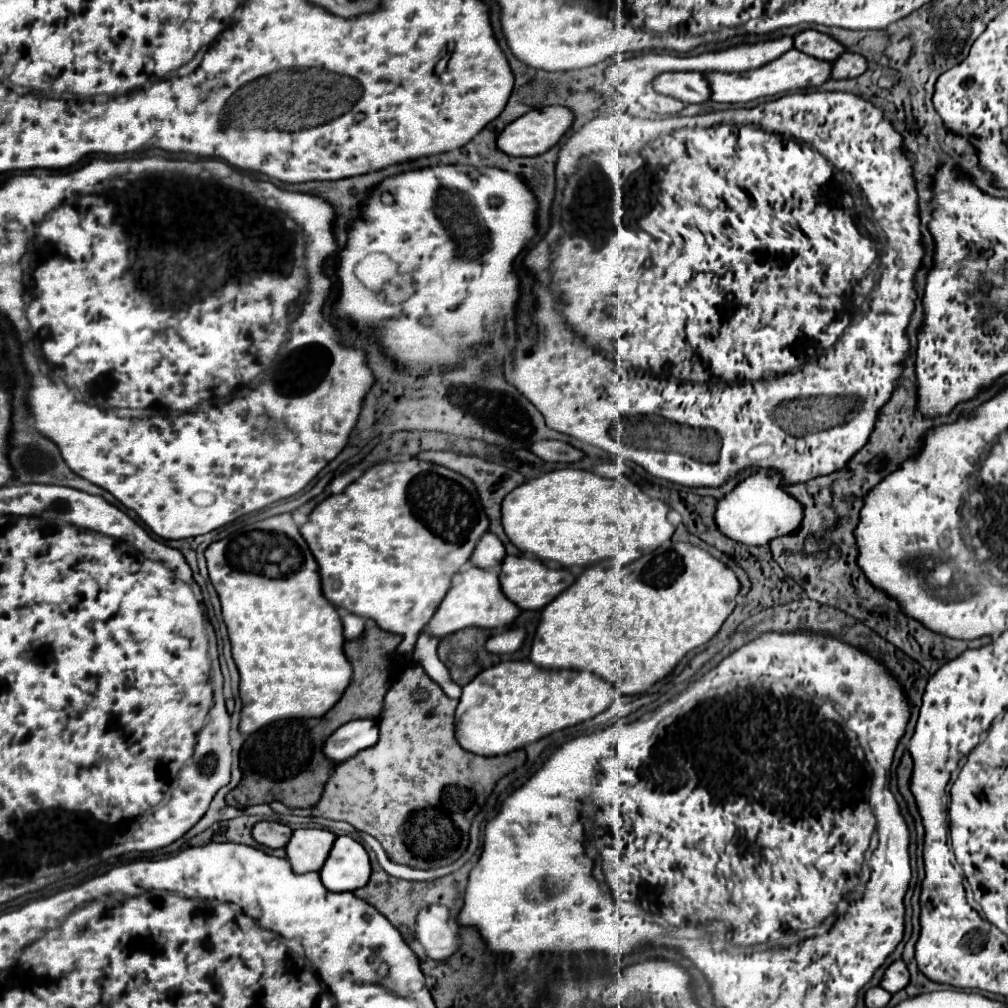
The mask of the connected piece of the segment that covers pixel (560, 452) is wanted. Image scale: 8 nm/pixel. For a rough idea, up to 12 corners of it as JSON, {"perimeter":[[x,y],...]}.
{"perimeter":[[540,440],[530,452],[546,462],[578,462],[584,454],[560,440]]}

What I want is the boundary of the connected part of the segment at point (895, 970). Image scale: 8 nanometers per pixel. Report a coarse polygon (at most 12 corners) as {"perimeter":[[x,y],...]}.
{"perimeter":[[902,960],[886,970],[880,986],[896,994],[910,982]]}

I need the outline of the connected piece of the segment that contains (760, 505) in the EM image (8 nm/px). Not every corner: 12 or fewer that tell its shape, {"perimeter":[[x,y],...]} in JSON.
{"perimeter":[[756,470],[718,502],[720,532],[748,546],[800,526],[802,508]]}

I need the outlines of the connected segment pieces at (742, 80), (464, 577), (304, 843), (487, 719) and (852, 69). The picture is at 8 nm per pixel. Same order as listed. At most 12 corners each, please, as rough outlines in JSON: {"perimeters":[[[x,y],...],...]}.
{"perimeters":[[[796,48],[738,74],[704,72],[710,100],[738,104],[820,86],[830,62]],[[458,572],[424,628],[502,628],[520,610],[498,572]],[[298,828],[286,844],[292,872],[318,872],[336,836]],[[530,660],[462,688],[456,740],[508,754],[604,712],[616,688]],[[844,52],[832,62],[832,78],[856,78],[866,72],[862,56]]]}

